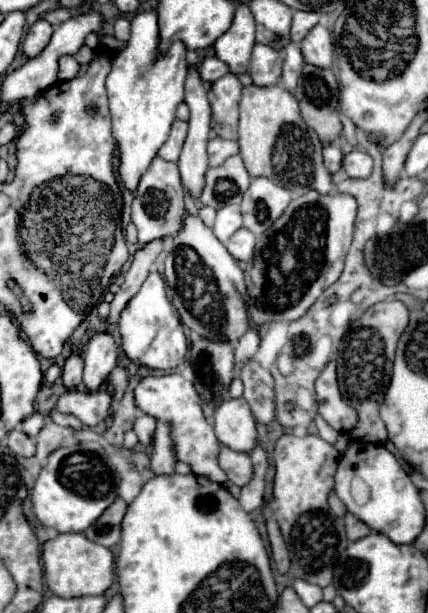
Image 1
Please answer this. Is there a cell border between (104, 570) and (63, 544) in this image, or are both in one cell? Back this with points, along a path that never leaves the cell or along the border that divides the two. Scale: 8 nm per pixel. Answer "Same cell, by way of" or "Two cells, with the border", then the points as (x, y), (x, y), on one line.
Same cell, by way of (78, 560)

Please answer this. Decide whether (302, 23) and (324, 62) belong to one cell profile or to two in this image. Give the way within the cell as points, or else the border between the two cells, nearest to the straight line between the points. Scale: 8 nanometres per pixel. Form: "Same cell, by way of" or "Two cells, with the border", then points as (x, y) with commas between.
Two cells, with the border (299, 44), (308, 36), (308, 33), (310, 33), (310, 31), (314, 27), (316, 27), (316, 25), (323, 23)

